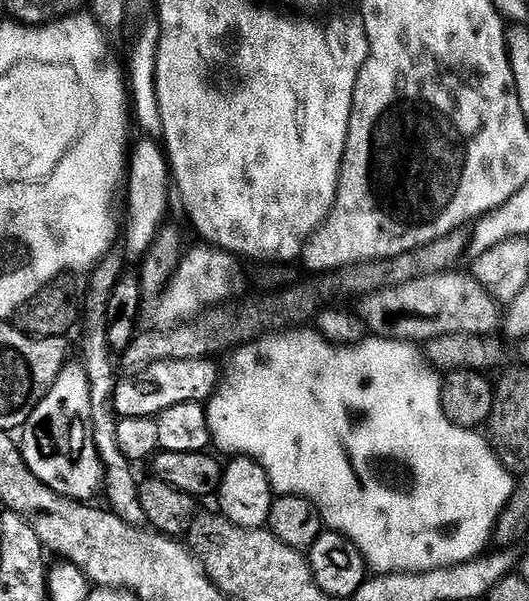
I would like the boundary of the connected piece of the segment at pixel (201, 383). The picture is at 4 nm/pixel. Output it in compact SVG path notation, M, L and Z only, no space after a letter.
M211 358L207 359L167 359L166 361L154 362L147 366L139 375L123 378L115 389L114 405L119 418L133 419L134 417L150 416L155 418L167 408L174 405L194 402L207 402L215 395L219 386L220 372L213 365Z

